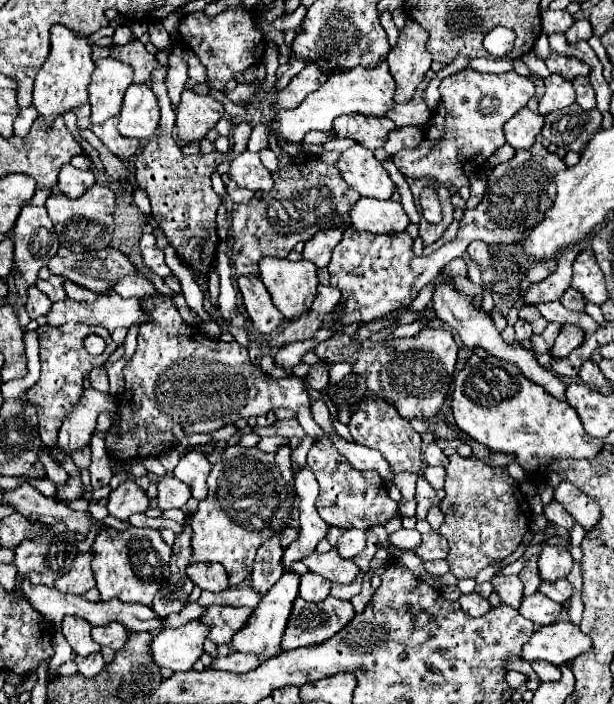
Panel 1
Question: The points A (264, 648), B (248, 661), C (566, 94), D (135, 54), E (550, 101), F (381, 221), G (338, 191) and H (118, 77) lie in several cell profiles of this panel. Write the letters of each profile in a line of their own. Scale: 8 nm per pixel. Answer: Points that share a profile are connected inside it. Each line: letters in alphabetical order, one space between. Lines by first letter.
A
B
C E
D
F
G
H

